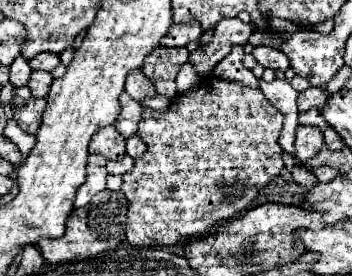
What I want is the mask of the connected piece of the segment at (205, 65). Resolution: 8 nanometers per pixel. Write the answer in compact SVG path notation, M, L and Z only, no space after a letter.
M224 18L218 22L210 42L206 42L198 50L190 52L188 64L196 66L196 74L200 74L200 78L204 78L230 52L232 46L236 46L236 44L244 46L248 42L250 34L252 34L250 24L244 24L238 18Z

